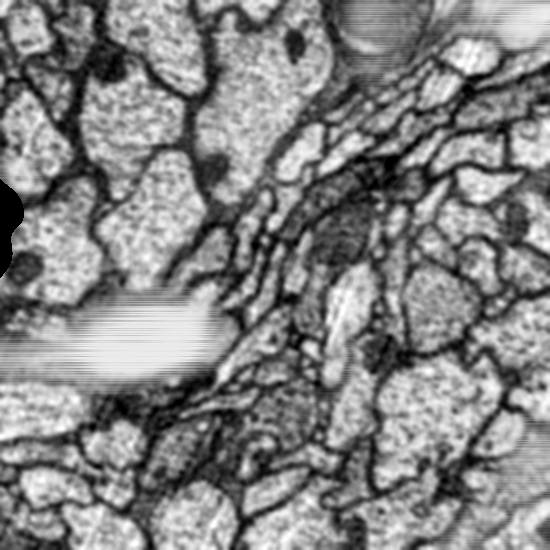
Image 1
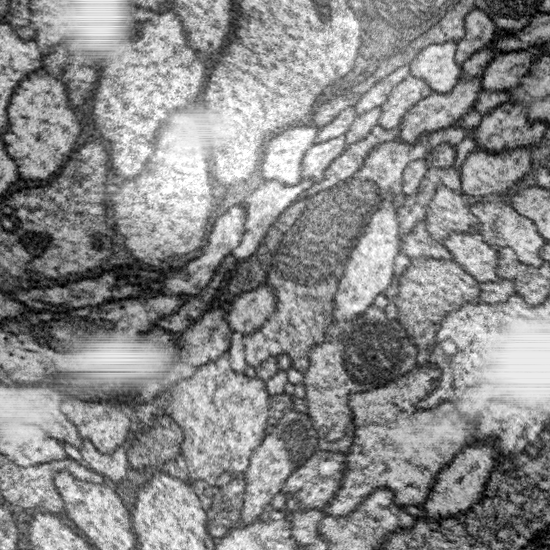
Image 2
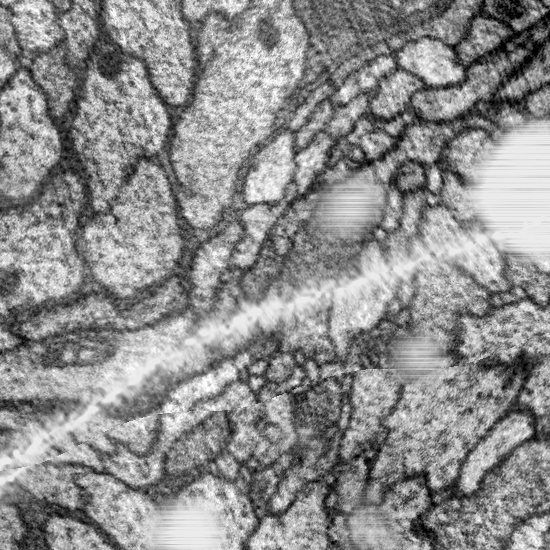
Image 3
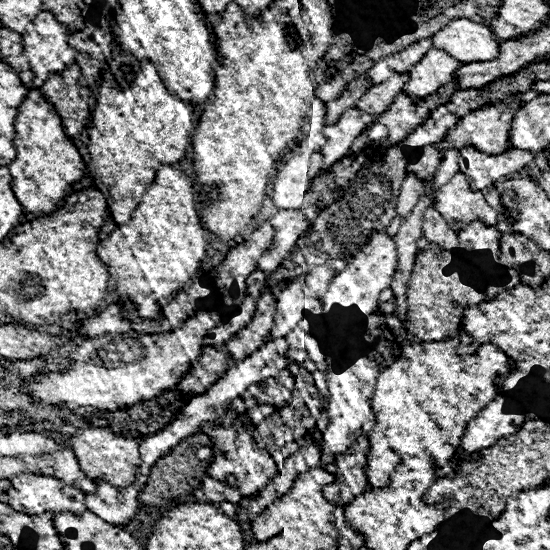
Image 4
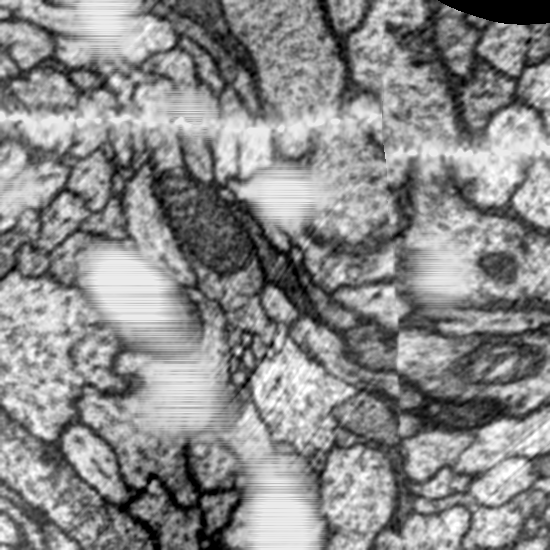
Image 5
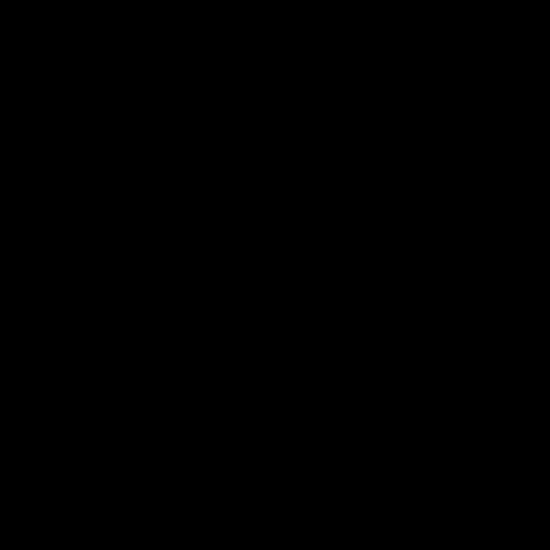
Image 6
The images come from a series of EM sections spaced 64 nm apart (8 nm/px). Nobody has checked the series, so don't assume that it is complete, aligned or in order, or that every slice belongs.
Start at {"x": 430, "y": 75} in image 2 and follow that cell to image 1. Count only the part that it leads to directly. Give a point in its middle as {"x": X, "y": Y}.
{"x": 473, "y": 58}

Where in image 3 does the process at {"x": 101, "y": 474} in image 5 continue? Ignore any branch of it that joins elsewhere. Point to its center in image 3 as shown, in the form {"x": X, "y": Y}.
{"x": 506, "y": 434}

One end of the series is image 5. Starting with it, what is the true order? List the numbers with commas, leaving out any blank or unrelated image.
5, 2, 3, 4, 1

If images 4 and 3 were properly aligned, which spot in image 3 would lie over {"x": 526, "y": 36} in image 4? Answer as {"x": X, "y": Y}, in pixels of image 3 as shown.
{"x": 502, "y": 61}

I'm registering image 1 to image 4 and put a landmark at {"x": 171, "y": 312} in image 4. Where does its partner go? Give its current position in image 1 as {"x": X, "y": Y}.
{"x": 176, "y": 281}

